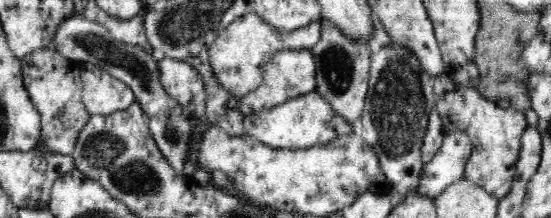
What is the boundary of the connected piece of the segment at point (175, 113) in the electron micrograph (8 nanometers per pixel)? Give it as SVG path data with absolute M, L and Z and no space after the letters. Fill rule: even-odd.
M73 16L60 24L54 36L52 46L55 52L74 62L90 63L108 71L113 78L124 82L134 93L135 100L142 106L148 119L148 126L156 145L162 155L172 165L177 173L181 173L184 162L188 161L188 154L192 145L192 134L198 130L203 118L194 117L190 111L180 107L180 103L170 98L161 84L161 73L158 59L149 56L142 48L123 44L113 38L104 26L85 20L80 16Z

